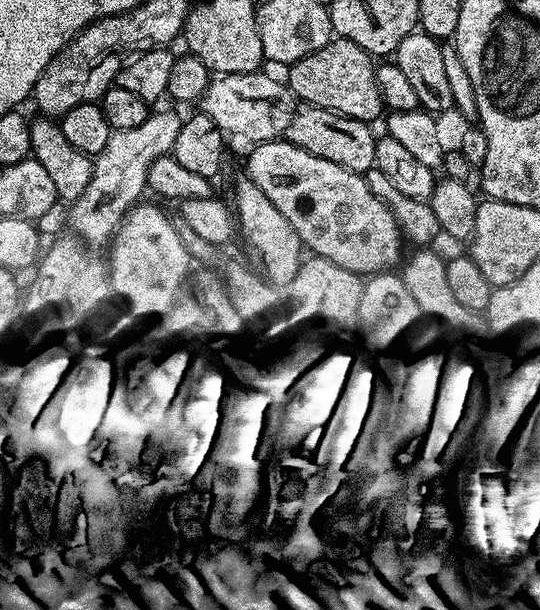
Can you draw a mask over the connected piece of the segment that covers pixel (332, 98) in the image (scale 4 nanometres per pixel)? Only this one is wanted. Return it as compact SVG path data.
M333 38L322 50L306 54L287 69L288 89L296 95L301 105L325 108L355 120L373 122L385 111L384 99L376 81L377 65L374 58L362 46L343 38Z

